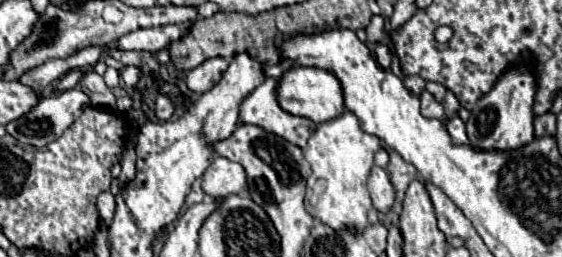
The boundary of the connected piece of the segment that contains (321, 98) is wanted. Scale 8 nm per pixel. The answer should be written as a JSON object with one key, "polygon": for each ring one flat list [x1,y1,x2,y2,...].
{"polygon":[[294,67,280,77,278,99,284,111,300,117,308,117,314,123,324,123,336,119,344,113,344,95,338,77,332,71,318,69,318,67]]}

